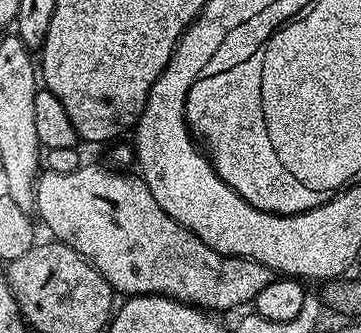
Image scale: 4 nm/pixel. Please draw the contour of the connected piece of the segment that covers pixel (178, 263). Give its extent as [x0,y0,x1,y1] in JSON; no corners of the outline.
[35,165,275,313]

